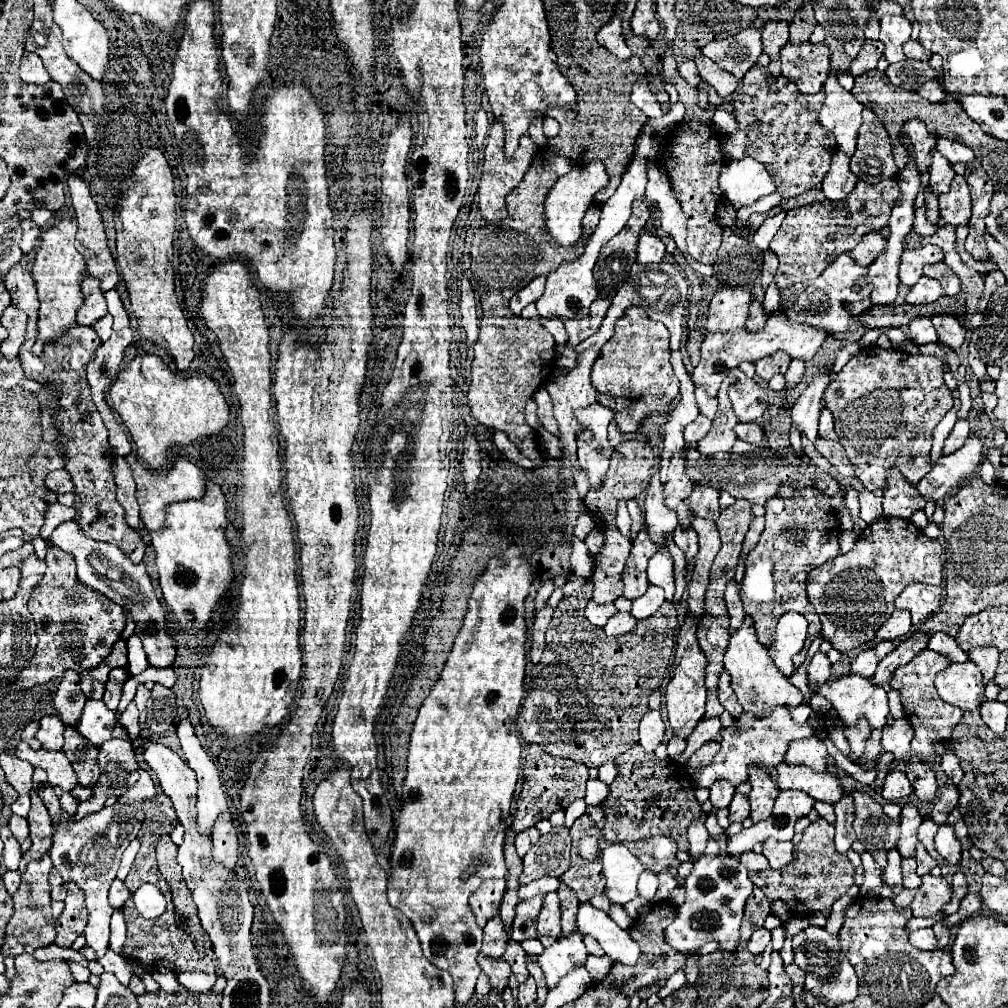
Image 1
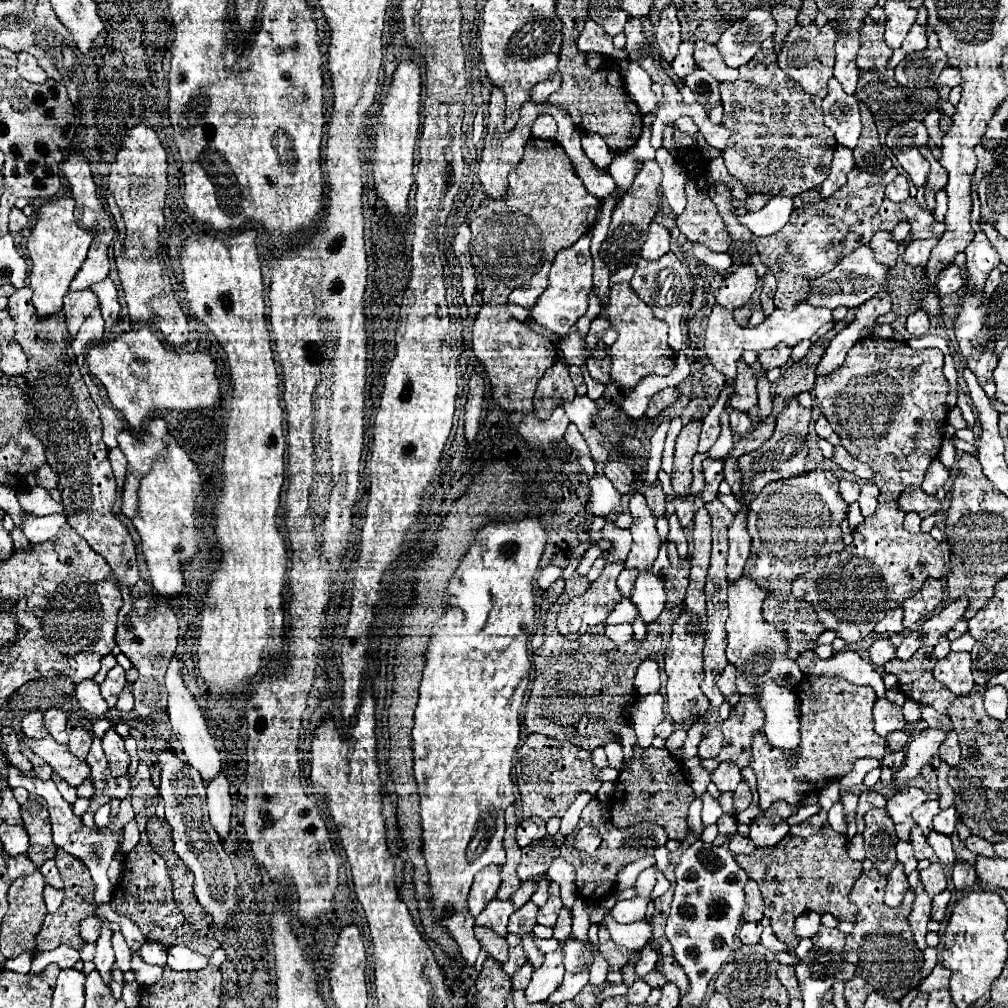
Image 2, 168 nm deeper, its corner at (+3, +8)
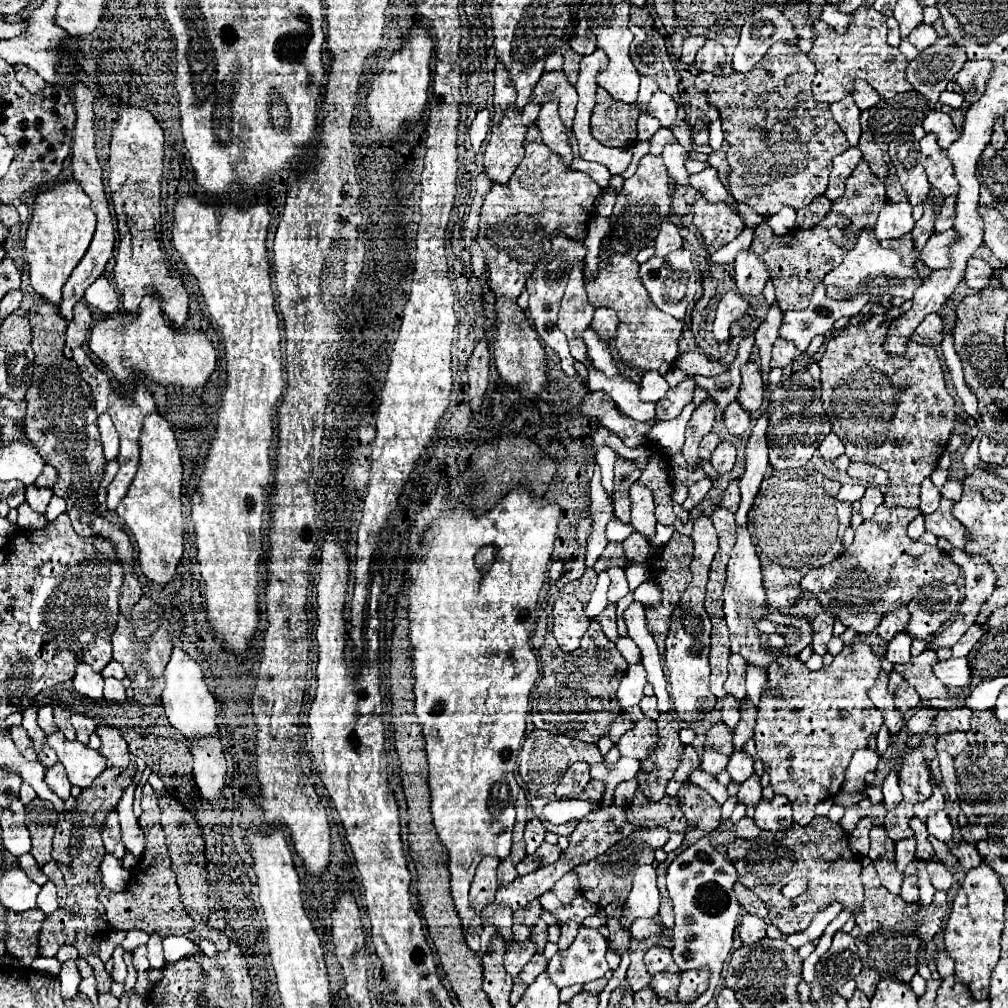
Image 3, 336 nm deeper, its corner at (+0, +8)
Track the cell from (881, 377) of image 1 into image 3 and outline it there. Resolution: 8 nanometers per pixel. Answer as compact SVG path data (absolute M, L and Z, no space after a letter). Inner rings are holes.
M877 314L877 316L871 316L863 326L845 326L841 332L837 332L827 344L825 344L825 352L819 360L819 368L821 368L821 404L831 420L831 426L833 426L833 432L841 438L841 442L845 444L845 454L849 456L851 462L869 462L873 466L879 466L883 468L887 474L889 474L889 484L885 486L885 506L919 506L919 486L921 482L935 470L941 454L945 452L947 448L947 440L953 432L953 418L955 418L955 400L953 396L949 394L947 390L947 382L945 382L945 370L941 366L941 360L939 360L939 354L933 346L929 344L919 344L919 342L913 342L909 340L907 348L905 348L905 356L889 356L889 352L885 352L883 348L883 342L887 338L887 328L883 326L883 316Z

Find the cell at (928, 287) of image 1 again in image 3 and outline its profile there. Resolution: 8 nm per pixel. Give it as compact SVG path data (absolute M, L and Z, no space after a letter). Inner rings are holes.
M969 258L967 260L967 270L965 270L965 286L973 288L973 290L981 290L989 284L989 278L993 276L993 268L979 258Z

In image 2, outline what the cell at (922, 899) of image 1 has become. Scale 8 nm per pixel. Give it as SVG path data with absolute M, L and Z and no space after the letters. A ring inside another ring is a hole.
M930 864L926 870L920 870L920 880L930 896L946 890L946 874L940 864Z

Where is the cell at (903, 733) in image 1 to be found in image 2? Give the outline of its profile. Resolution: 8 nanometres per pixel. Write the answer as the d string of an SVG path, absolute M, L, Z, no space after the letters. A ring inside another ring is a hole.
M878 698L874 704L874 728L880 736L890 734L892 730L902 730L906 720L902 716L902 708L886 698Z

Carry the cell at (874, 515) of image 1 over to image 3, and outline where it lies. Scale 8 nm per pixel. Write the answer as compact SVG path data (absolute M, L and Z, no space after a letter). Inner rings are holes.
M869 486L859 502L861 502L861 516L863 516L863 520L869 520L873 516L875 508L883 502L883 492L877 486Z

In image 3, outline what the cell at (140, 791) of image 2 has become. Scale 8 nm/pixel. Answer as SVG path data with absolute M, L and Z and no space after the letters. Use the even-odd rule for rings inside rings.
M149 783L142 787L141 807L143 812L139 818L139 824L145 832L145 850L143 850L139 866L131 878L131 884L120 893L103 889L99 894L99 901L105 906L105 914L107 914L109 924L113 924L115 928L125 930L125 932L133 930L133 928L139 928L147 934L157 932L161 938L185 936L189 940L201 940L201 938L209 940L209 924L199 924L193 918L183 920L183 908L175 906L177 896L179 896L177 880L171 870L171 858L169 858L169 850L165 844L165 834L159 824L159 798ZM161 906L165 908L163 916L161 916ZM167 912L169 912L169 916L167 916Z

